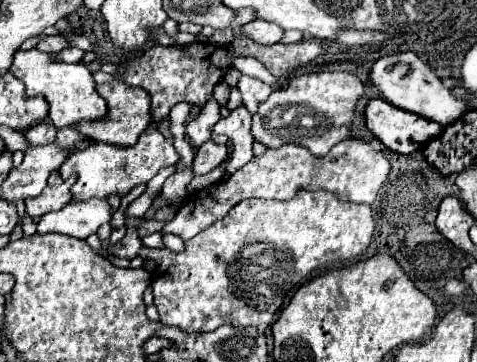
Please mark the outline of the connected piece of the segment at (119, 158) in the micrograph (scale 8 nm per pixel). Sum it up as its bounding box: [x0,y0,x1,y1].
[60,124,180,202]

